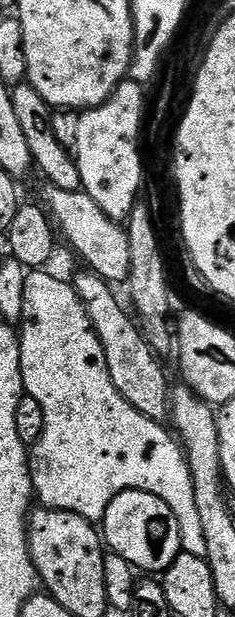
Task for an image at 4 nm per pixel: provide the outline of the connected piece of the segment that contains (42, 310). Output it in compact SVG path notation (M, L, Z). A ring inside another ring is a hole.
M48 269L28 271L26 297L24 298L24 318L18 338L20 341L20 368L22 369L24 390L30 397L34 397L34 401L38 401L38 405L42 405L42 413L46 416L46 429L42 429L42 437L38 437L38 441L31 444L28 460L28 468L32 471L32 490L35 498L37 500L40 498L39 502L43 506L53 507L55 511L78 513L78 517L86 517L86 521L96 525L103 520L110 501L114 501L114 497L118 497L118 493L123 491L149 491L154 493L154 497L166 501L166 505L170 505L174 517L178 517L181 548L194 557L207 559L206 537L202 533L202 520L198 517L198 505L194 502L194 481L190 473L188 459L184 455L184 449L174 438L173 432L164 423L155 423L150 417L138 413L138 409L134 409L134 405L130 405L130 401L126 401L126 397L122 397L122 393L118 393L118 389L114 389L114 381L110 381L110 369L106 365L106 353L102 349L94 325L86 313L83 301L78 297L75 286L69 280L67 283L66 280L51 275Z

